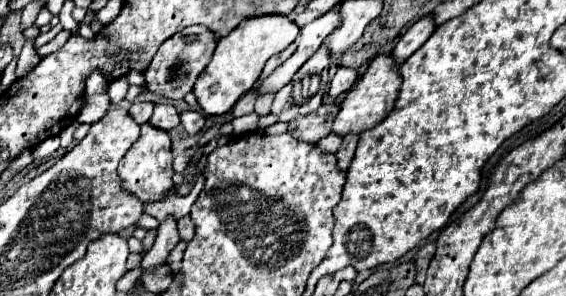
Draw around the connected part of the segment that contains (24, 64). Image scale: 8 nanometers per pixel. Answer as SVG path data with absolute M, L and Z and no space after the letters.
M27 39L25 45L23 45L23 51L19 55L19 65L17 65L17 77L23 77L27 75L37 63L39 63L39 55L35 53L35 47L33 47L33 39Z

